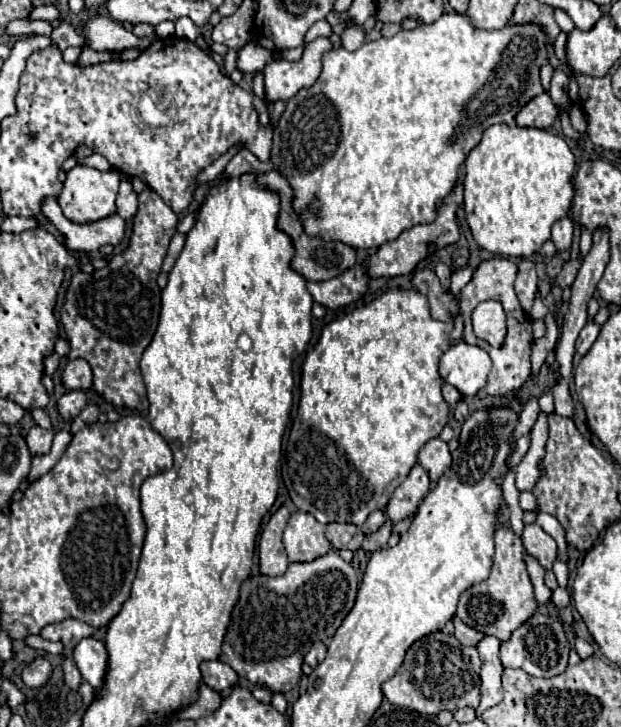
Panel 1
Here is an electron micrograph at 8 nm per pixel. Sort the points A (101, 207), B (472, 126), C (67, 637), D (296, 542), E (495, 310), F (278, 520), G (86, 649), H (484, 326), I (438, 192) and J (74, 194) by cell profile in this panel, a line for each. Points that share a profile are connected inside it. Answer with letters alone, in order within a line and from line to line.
A J
B I
C
D
E H
F
G

